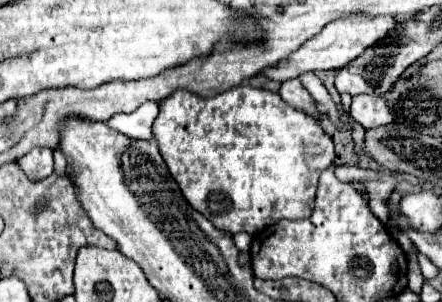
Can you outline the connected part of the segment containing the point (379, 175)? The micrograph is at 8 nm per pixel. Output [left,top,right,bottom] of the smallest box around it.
[335,165,397,225]

